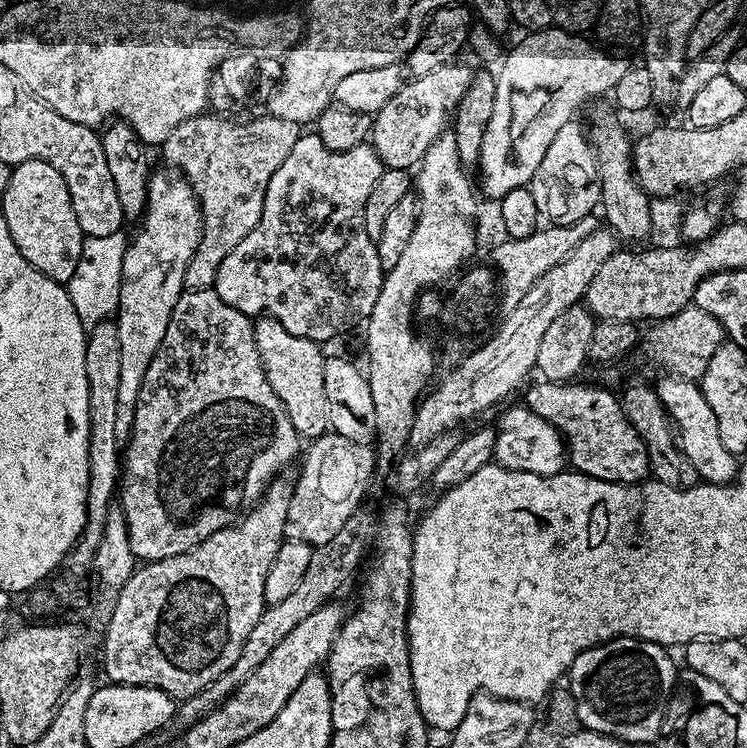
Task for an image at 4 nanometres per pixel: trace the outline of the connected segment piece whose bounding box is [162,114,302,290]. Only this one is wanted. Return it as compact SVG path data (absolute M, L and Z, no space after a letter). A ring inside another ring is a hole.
M201 114L190 118L186 122L182 122L182 126L177 126L174 134L170 134L170 138L166 138L166 142L162 146L165 158L172 163L169 165L173 169L178 170L180 175L188 181L188 185L194 190L194 194L200 203L200 213L204 223L202 238L194 250L194 258L190 258L190 262L186 266L184 286L188 290L193 288L212 288L215 285L218 278L218 266L222 266L222 261L226 258L226 254L230 254L230 250L234 250L234 246L238 246L238 242L242 242L242 238L246 238L246 234L250 234L250 230L254 230L254 226L258 226L258 218L262 218L262 202L266 198L266 186L270 186L270 178L274 178L274 170L278 170L278 166L282 166L282 162L286 162L286 154L290 154L290 146L294 146L294 142L298 142L298 138L302 135L301 125L294 122L286 122L282 118L274 118L267 114L261 114L257 120L228 119L232 118L225 118L220 114Z

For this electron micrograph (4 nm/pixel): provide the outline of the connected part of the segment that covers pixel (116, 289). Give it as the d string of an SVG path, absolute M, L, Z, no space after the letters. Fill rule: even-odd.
M123 231L105 234L102 238L85 236L78 267L74 278L66 285L70 302L83 322L85 329L91 330L95 324L115 317L120 306L120 279L122 278L122 258L128 249L129 237Z

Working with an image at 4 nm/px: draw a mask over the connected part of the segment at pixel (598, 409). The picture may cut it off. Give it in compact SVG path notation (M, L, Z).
M580 382L539 383L527 385L523 403L557 428L564 437L567 463L579 475L593 476L605 484L638 484L649 479L646 446L630 426L615 391L576 384Z

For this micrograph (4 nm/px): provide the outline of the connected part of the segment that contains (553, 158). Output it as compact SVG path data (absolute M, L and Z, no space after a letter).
M573 122L562 126L542 158L542 166L534 174L530 185L534 202L538 202L541 217L549 225L573 224L582 218L593 215L600 202L600 175L596 169L596 156L592 152L589 137Z

